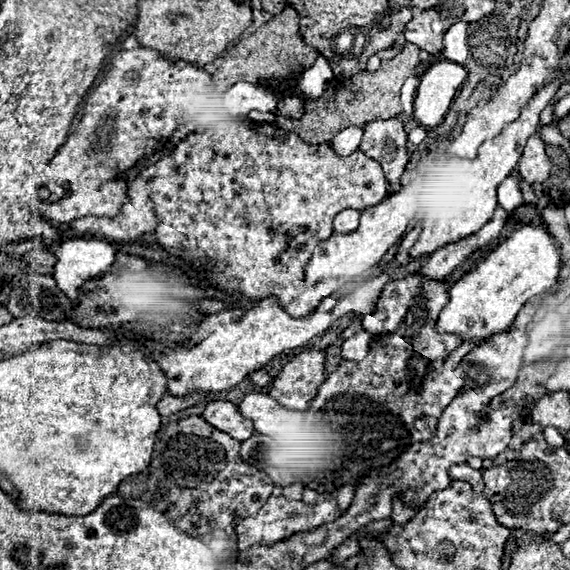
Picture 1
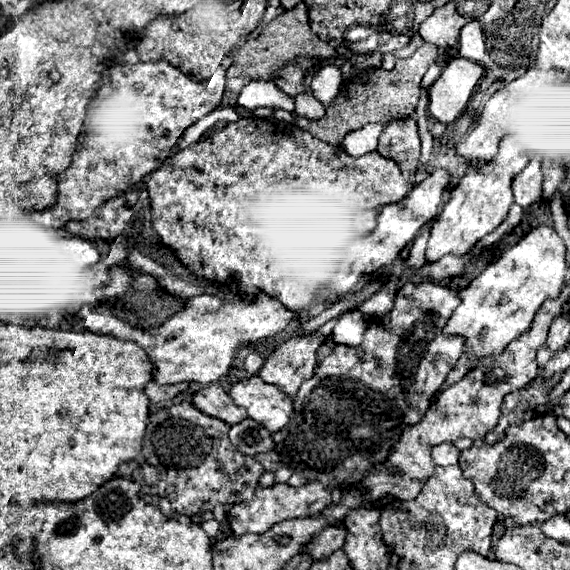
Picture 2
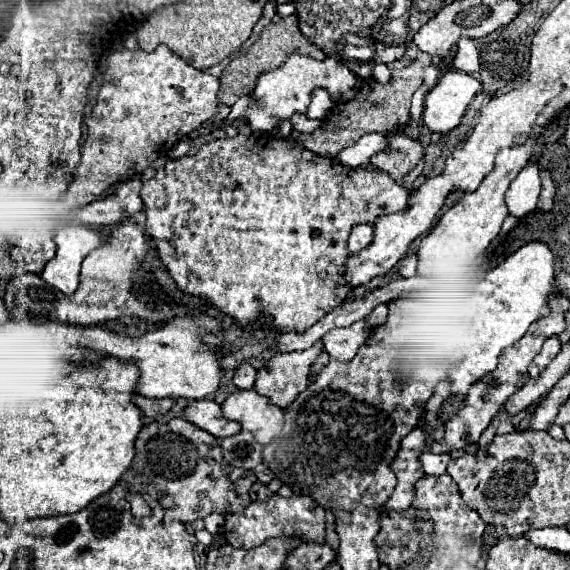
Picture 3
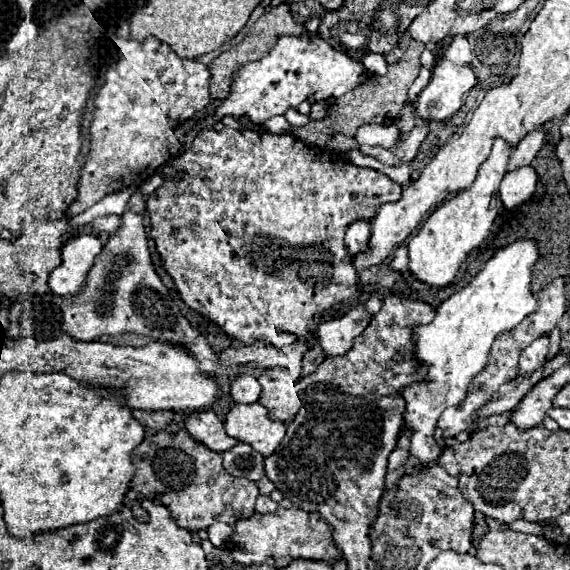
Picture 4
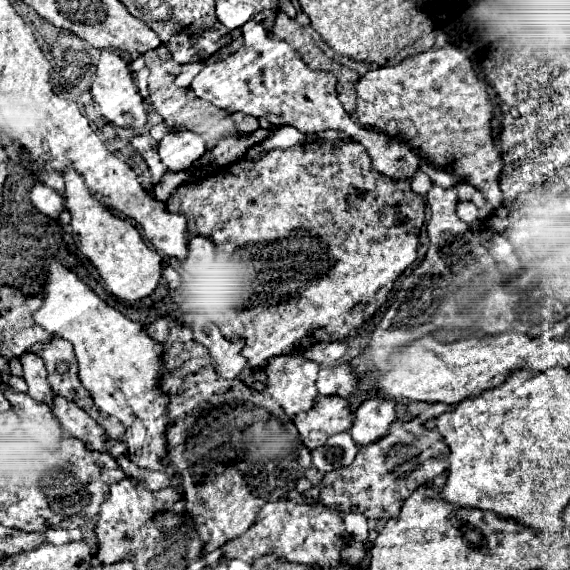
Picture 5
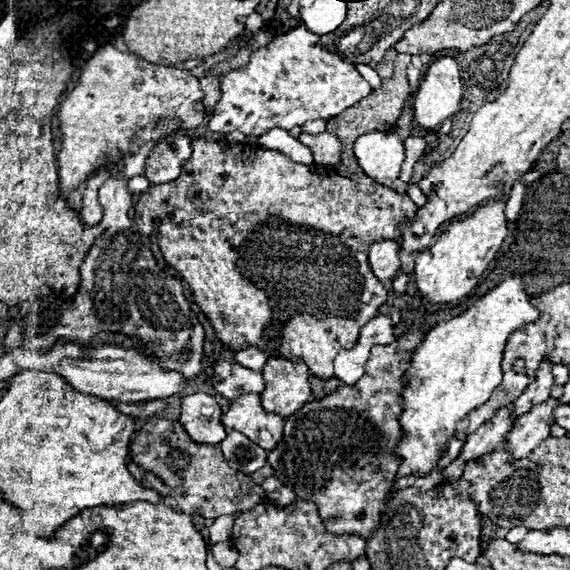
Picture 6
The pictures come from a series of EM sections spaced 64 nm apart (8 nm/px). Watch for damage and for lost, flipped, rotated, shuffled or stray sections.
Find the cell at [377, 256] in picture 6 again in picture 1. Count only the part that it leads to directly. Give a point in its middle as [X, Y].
[347, 221]

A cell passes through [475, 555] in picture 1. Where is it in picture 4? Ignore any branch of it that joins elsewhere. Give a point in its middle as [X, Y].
[426, 515]

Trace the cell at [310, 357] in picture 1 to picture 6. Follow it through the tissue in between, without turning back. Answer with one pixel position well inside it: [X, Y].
[288, 382]

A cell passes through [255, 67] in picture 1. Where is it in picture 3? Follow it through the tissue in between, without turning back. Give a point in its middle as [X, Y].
[284, 37]

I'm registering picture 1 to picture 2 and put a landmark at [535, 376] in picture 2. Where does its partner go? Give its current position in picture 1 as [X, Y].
[518, 379]

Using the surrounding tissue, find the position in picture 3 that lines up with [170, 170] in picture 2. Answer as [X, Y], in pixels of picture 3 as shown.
[165, 180]

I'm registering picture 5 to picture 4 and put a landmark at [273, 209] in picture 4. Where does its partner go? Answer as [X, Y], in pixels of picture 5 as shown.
[291, 219]

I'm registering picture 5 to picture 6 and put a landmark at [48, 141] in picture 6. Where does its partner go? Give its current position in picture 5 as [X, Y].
[510, 139]

